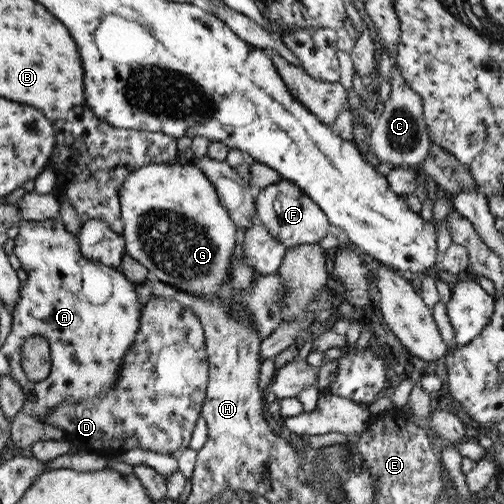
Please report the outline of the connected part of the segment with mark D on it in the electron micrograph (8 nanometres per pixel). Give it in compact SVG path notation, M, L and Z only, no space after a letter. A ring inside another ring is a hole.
M153 295L142 306L139 330L133 342L121 361L117 380L113 384L115 388L111 386L111 390L103 398L85 398L77 404L61 402L47 416L41 418L41 422L61 429L65 440L83 454L100 453L108 457L140 448L173 456L173 452L183 451L190 441L193 427L200 417L208 381L203 329L197 315L173 299Z

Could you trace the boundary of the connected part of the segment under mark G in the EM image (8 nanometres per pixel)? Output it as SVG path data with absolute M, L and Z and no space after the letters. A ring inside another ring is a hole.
M176 161L139 166L139 168L135 168L135 170L131 170L131 172L127 174L117 193L119 193L120 218L124 223L123 230L121 230L120 233L123 235L124 253L133 257L143 268L147 269L150 277L165 282L165 284L169 284L169 286L175 286L175 288L179 288L179 290L185 290L185 292L189 292L189 294L193 294L193 296L197 296L197 298L203 298L203 300L207 300L207 302L215 300L217 294L221 292L221 286L229 280L229 258L233 256L235 244L239 242L242 230L237 228L229 219L225 208L221 206L219 199L217 199L215 187L211 185L211 182L207 180L207 177L199 170L199 167L195 166L193 163L181 165Z

